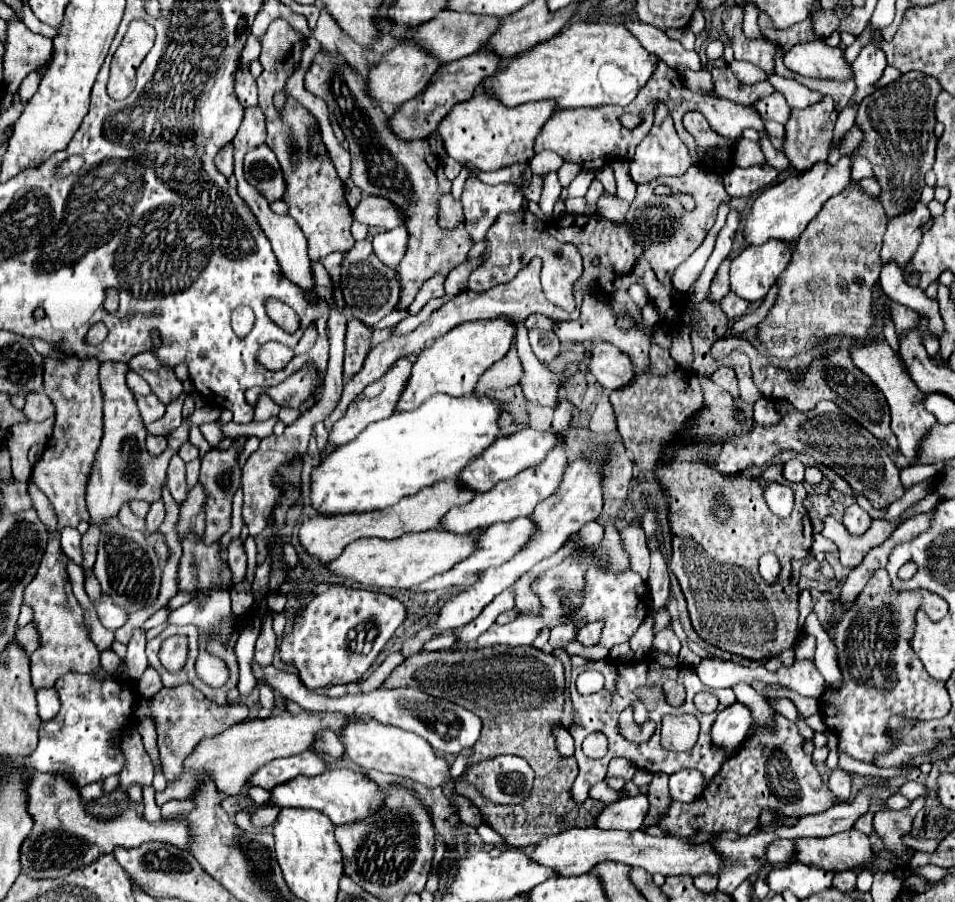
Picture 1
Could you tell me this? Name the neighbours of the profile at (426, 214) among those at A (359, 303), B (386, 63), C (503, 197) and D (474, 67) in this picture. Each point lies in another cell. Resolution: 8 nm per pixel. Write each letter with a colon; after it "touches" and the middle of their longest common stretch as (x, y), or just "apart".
A: touches (399, 287)
B: touches (367, 95)
C: touches (468, 232)
D: touches (398, 137)

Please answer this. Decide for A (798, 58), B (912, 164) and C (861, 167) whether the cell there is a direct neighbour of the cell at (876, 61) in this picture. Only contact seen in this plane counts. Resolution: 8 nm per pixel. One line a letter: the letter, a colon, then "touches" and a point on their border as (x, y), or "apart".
A: touches (852, 70)
B: touches (867, 96)
C: apart

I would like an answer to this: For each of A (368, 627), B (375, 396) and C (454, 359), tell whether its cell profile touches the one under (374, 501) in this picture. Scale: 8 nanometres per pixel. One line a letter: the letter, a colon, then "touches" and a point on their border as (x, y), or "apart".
A: apart
B: touches (364, 429)
C: touches (431, 396)

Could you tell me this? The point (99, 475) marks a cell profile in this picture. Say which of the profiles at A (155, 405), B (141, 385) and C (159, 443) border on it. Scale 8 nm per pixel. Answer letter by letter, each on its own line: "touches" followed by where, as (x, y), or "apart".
A: touches (138, 409)
B: touches (127, 384)
C: touches (147, 450)

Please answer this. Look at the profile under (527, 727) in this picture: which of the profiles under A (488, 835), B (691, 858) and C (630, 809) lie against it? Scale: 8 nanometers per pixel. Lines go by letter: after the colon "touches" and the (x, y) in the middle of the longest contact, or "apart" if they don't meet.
A: touches (495, 830)
B: touches (562, 831)
C: touches (595, 815)

